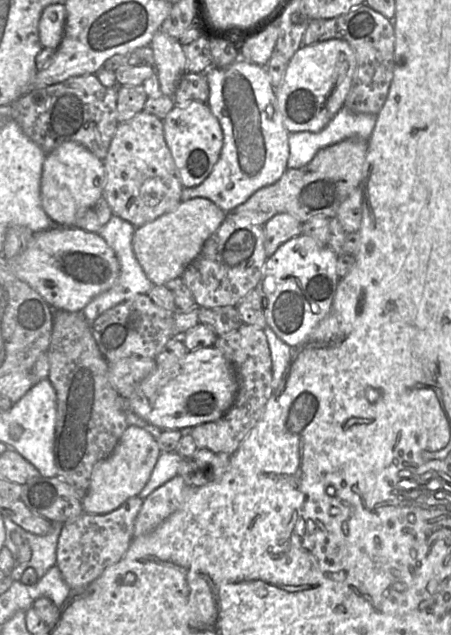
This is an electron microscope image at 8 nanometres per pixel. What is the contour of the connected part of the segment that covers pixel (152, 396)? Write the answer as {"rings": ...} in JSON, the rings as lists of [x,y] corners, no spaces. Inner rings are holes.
{"rings":[[[215,346],[188,351],[170,366],[156,366],[128,399],[134,413],[161,430],[181,430],[216,421],[233,405],[238,390],[230,361]]]}

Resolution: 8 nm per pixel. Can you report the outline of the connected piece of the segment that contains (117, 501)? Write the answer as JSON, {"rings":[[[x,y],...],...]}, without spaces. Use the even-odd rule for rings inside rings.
{"rings":[[[129,425],[113,453],[94,466],[89,489],[81,500],[83,512],[107,514],[119,508],[129,498],[138,496],[148,482],[160,454],[158,443],[149,432]]]}

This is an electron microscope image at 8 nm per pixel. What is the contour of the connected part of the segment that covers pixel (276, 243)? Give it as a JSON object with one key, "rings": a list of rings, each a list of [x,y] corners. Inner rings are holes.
{"rings":[[[278,213],[264,224],[264,250],[269,257],[283,243],[302,234],[302,224],[288,213]]]}

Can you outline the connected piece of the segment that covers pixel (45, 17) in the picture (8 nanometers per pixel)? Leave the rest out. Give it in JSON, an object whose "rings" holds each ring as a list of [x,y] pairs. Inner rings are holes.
{"rings":[[[62,3],[48,5],[39,20],[39,38],[43,48],[56,49],[63,37],[66,10]]]}

